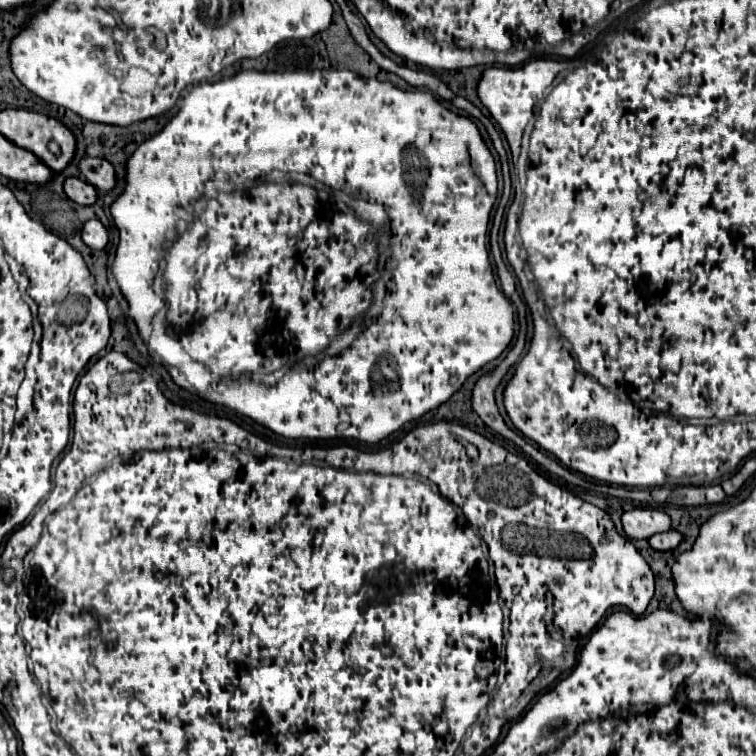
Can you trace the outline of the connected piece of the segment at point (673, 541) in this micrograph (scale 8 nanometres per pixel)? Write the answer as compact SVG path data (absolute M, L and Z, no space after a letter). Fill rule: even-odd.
M669 530L669 532L663 532L663 534L657 534L657 536L651 536L647 542L653 550L673 550L675 546L679 546L679 542L683 540L683 536L677 532L677 530Z

